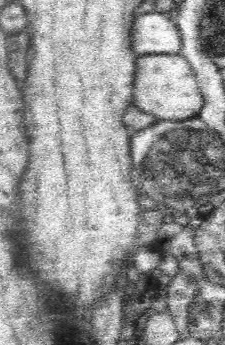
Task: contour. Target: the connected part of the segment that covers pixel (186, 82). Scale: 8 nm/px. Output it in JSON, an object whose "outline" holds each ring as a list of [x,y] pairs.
{"outline":[[[179,53],[174,55],[137,56],[132,104],[157,121],[185,121],[198,116],[204,105],[190,62]]]}

